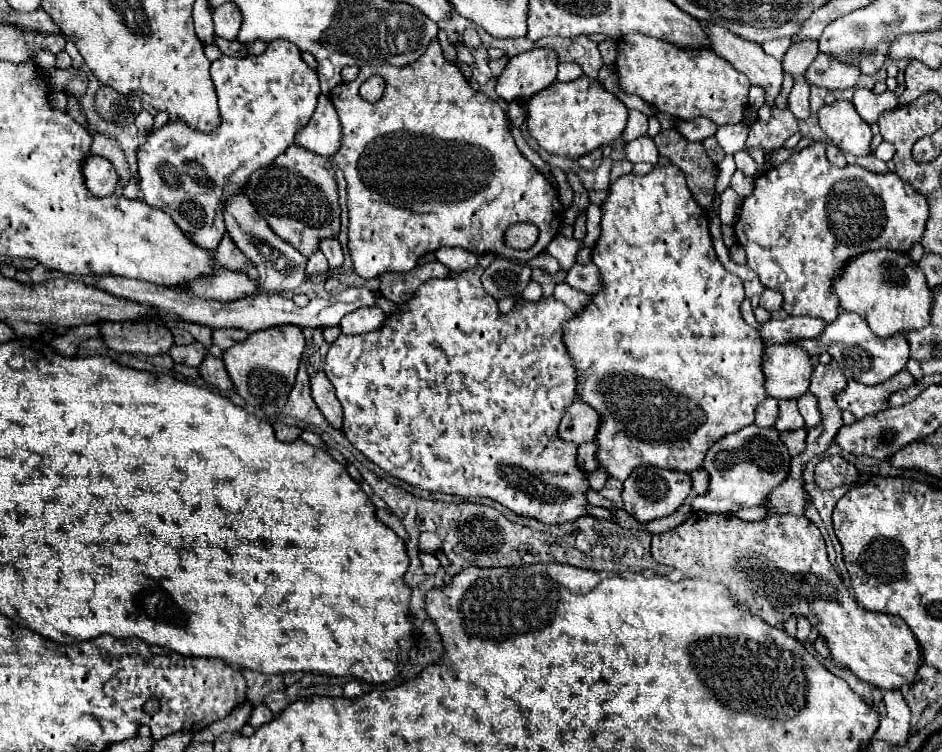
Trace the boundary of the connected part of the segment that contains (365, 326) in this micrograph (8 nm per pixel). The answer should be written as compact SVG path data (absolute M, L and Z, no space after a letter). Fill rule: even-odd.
M378 306L360 308L352 314L346 314L344 320L340 322L340 328L344 334L364 334L364 332L380 330L380 326L384 326L384 318L386 314Z

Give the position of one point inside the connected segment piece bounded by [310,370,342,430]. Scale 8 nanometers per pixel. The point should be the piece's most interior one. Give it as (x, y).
(322, 392)

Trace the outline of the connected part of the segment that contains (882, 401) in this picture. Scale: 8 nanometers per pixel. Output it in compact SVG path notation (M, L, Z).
M902 370L900 374L892 376L888 382L882 382L880 386L864 386L860 382L848 382L846 390L842 390L836 396L836 402L842 410L850 410L858 420L866 414L876 414L888 406L888 396L896 392L902 386L914 384L914 378L908 370Z

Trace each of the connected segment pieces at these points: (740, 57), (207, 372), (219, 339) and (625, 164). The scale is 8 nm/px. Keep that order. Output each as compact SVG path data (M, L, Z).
M700 22L700 26L702 26L704 34L706 34L708 40L710 40L710 48L712 48L718 56L726 58L736 70L740 70L742 74L746 74L752 84L762 86L762 88L766 90L768 104L774 104L774 98L778 96L780 86L782 86L782 64L780 64L774 56L768 56L768 54L762 50L760 44L748 42L748 40L732 34L730 30L724 30L722 26L710 26L710 24L706 24L706 22Z
M206 354L204 362L198 366L198 372L214 388L218 388L222 392L230 392L232 390L232 380L228 378L228 374L224 370L224 362L220 358L214 358L212 354Z
M212 330L212 342L222 350L228 350L242 340L246 340L246 330Z
M620 160L614 162L611 170L610 182L612 183L619 176L632 172L633 164L628 160Z

